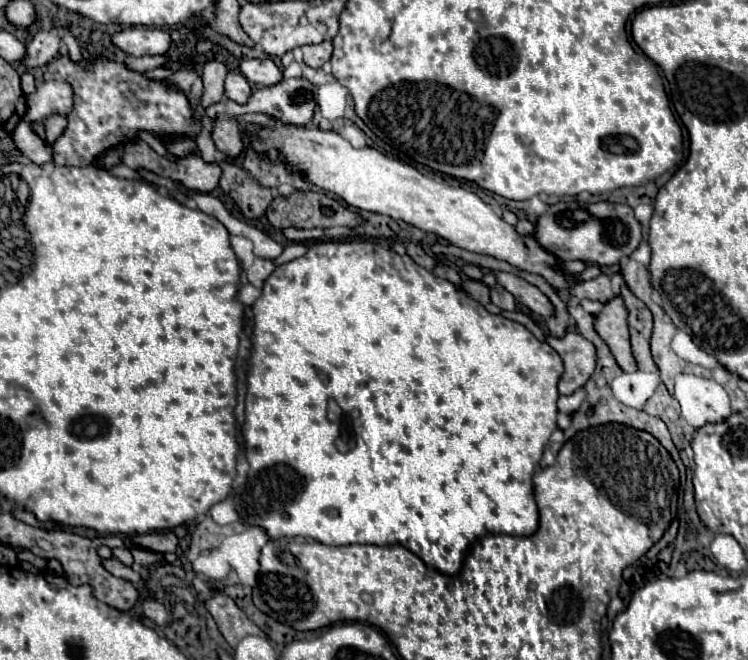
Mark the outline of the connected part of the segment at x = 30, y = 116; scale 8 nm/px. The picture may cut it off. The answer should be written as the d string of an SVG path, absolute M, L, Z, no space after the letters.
M39 68L28 69L35 77L35 94L27 96L27 122L39 122L47 116L61 114L67 116L67 112L73 108L73 88L65 82L45 80Z

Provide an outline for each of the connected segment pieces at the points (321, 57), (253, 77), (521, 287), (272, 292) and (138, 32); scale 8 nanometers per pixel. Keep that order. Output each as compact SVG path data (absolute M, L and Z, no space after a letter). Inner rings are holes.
M321 42L317 46L303 46L303 62L313 66L313 68L321 68L323 64L329 62L331 58L331 52L333 52L333 46L331 42Z
M243 60L239 64L239 72L255 86L273 86L283 80L281 70L273 64L273 60Z
M495 272L495 276L497 276L497 282L505 290L509 290L517 298L517 302L527 306L531 312L535 312L543 318L549 318L555 314L555 308L549 302L549 298L539 288L535 288L533 284L525 282L523 278L519 278L515 274L507 274L507 272Z
M323 240L313 244L305 256L295 258L283 266L279 266L265 282L263 286L263 294L261 298L253 304L253 314L255 314L255 328L253 328L253 350L251 350L251 372L247 378L247 398L245 398L245 426L243 426L243 436L247 442L247 460L249 460L249 472L247 472L247 486L245 492L235 496L235 506L237 512L241 514L241 518L247 524L253 526L261 526L265 528L265 532L275 540L281 536L303 536L303 538L313 538L317 542L323 544L333 544L333 546L345 546L345 544L375 544L375 546L387 546L387 544L401 544L407 550L411 550L413 554L417 554L427 566L443 572L443 574L457 574L463 566L467 550L471 546L471 542L479 536L485 534L511 534L511 536L531 536L537 530L537 522L539 522L539 514L537 514L537 504L535 504L535 496L533 496L533 472L543 456L543 450L549 442L551 432L557 428L557 382L561 378L561 358L557 356L557 352L553 352L553 348L547 342L539 342L533 334L529 334L529 330L525 326L521 326L519 322L507 320L505 316L497 316L487 312L479 302L475 302L473 298L469 298L455 284L451 284L449 280L437 278L435 274L431 274L429 270L421 268L419 264L415 264L409 256L399 256L395 250L387 248L387 246L369 246L369 244L377 244L377 242L363 242L363 240L351 240L351 242L331 242L331 240ZM335 400L335 404L343 410L343 414L349 414L351 410L359 410L359 422L355 422L353 432L355 432L355 448L351 452L333 452L333 440L339 438L341 434L341 420L329 420L327 408L329 402Z
M123 28L111 36L111 44L131 56L165 54L171 46L171 38L161 28Z

